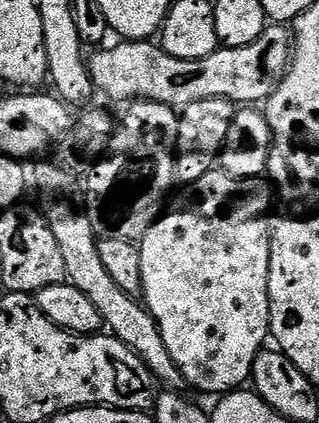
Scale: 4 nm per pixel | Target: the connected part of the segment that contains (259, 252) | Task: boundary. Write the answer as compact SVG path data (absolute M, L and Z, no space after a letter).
M212 167L201 179L190 186L191 194L183 201L180 209L164 212L158 221L149 227L149 231L138 242L141 251L141 279L143 280L142 300L153 319L159 325L161 339L165 339L165 347L169 347L169 355L173 355L173 363L181 371L188 386L203 393L226 395L248 384L253 359L257 359L260 349L268 344L271 332L271 304L269 303L269 251L271 250L271 231L267 221L267 208L271 205L272 190L262 180L253 177L234 177L226 173L222 167Z

